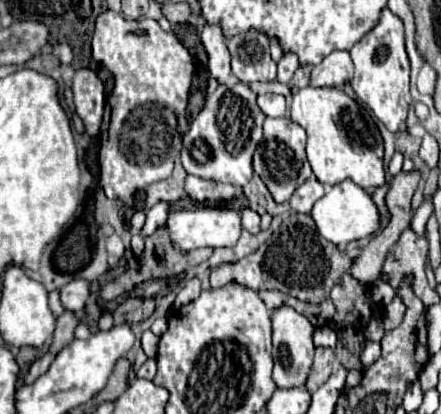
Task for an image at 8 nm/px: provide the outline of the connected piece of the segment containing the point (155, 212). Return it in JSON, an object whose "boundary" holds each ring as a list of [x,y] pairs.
{"boundary":[[[156,202],[148,212],[146,212],[146,224],[142,228],[142,236],[150,236],[156,228],[164,226],[166,224],[166,218],[168,218],[168,212],[170,212],[170,206],[168,202]]]}

